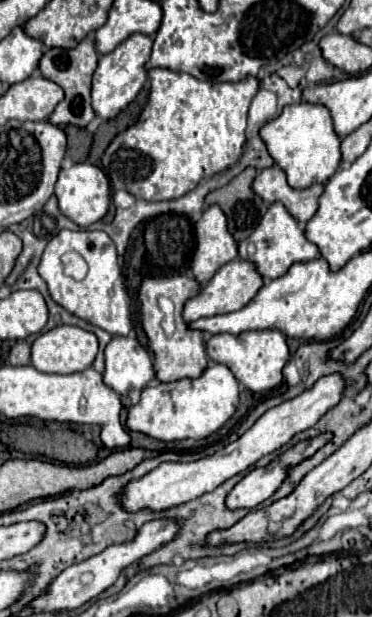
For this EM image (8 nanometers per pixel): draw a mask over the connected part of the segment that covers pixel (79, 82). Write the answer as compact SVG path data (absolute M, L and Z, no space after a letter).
M85 37L75 49L63 51L63 49L45 49L43 57L39 59L39 71L45 79L57 83L63 91L65 97L63 101L55 107L53 115L49 115L49 123L53 125L77 125L77 127L87 127L87 123L95 117L95 111L91 107L91 75L97 67L97 51L93 37Z

